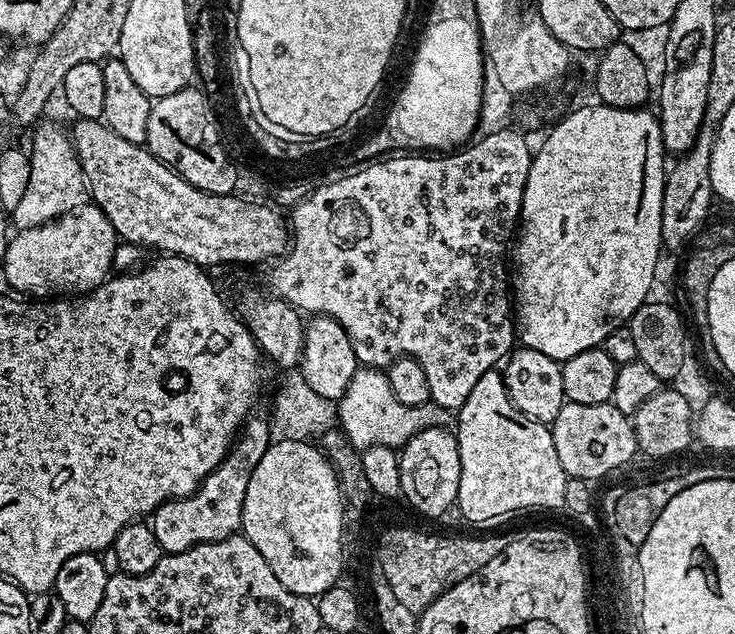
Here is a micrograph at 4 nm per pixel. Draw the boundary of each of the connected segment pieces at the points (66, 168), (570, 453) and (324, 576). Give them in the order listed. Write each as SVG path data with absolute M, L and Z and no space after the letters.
M41 123L32 133L32 150L30 149L30 182L26 194L19 200L18 206L10 211L10 220L17 229L33 228L51 220L57 220L79 208L86 200L84 171L76 150L72 146L69 133L56 124Z
M566 402L550 427L554 450L558 450L558 462L562 462L562 470L574 480L600 480L615 468L630 463L632 455L636 456L638 452L633 421L611 402L594 406Z
M284 441L269 443L266 454L254 466L246 486L246 502L242 506L242 535L266 558L270 570L290 590L299 596L318 598L326 590L337 587L344 568L344 497L340 480L332 461L315 443Z

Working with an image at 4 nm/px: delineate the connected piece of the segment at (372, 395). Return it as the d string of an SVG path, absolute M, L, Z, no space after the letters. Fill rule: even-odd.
M357 367L354 378L350 378L350 386L346 386L346 394L342 394L338 402L338 428L357 450L377 446L399 449L407 440L414 438L414 434L443 425L444 416L445 409L437 408L431 402L418 406L398 402L398 398L394 398L394 390L390 390L387 371L379 368Z

